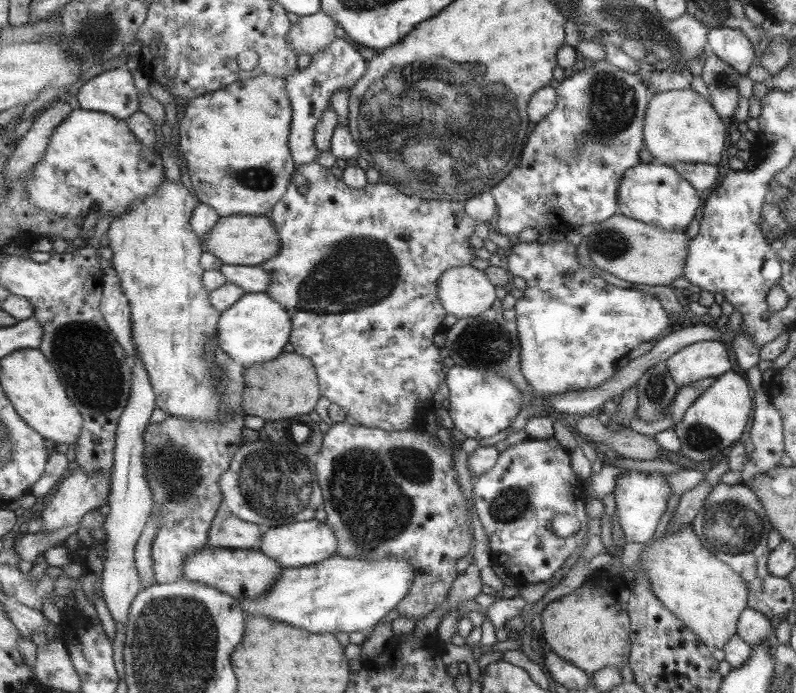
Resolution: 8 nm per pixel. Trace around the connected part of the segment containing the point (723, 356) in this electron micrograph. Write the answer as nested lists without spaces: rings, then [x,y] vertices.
[[[709,339],[709,342],[694,342],[672,354],[666,366],[671,381],[679,389],[702,379],[724,375],[731,368],[731,362],[723,343]]]

